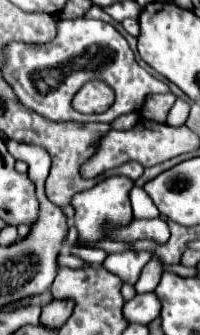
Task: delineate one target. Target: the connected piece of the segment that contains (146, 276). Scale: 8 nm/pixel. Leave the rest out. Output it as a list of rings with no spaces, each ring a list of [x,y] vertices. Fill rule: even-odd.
[[[153,254],[153,258],[145,264],[137,284],[135,284],[135,290],[137,294],[145,294],[145,292],[153,292],[161,280],[161,274],[163,274],[163,262]]]

